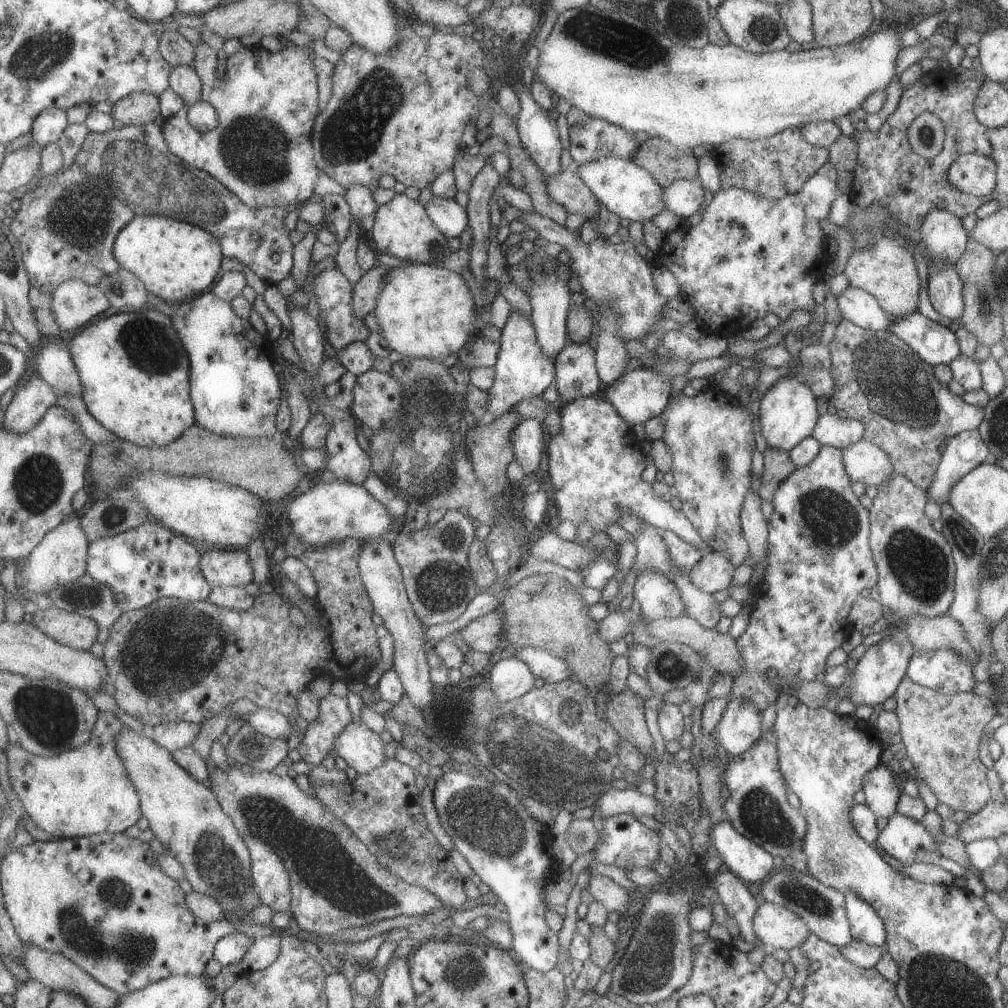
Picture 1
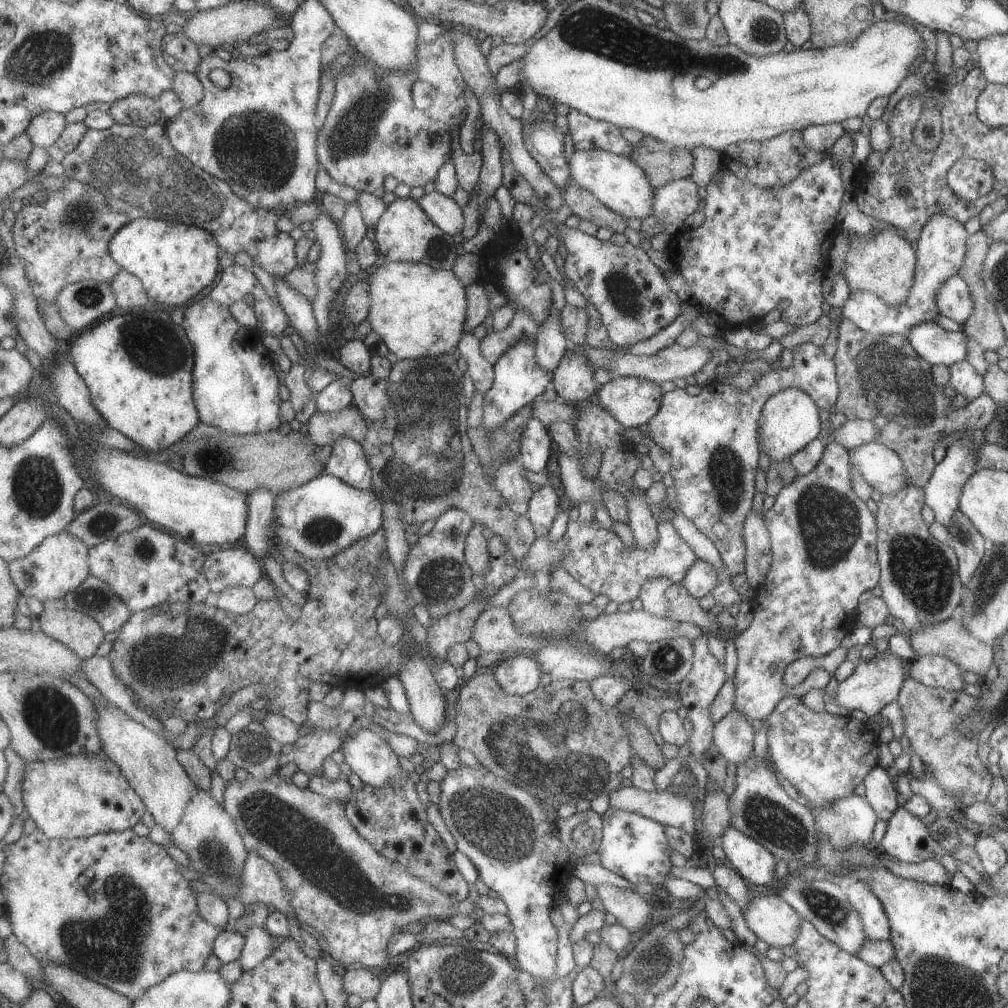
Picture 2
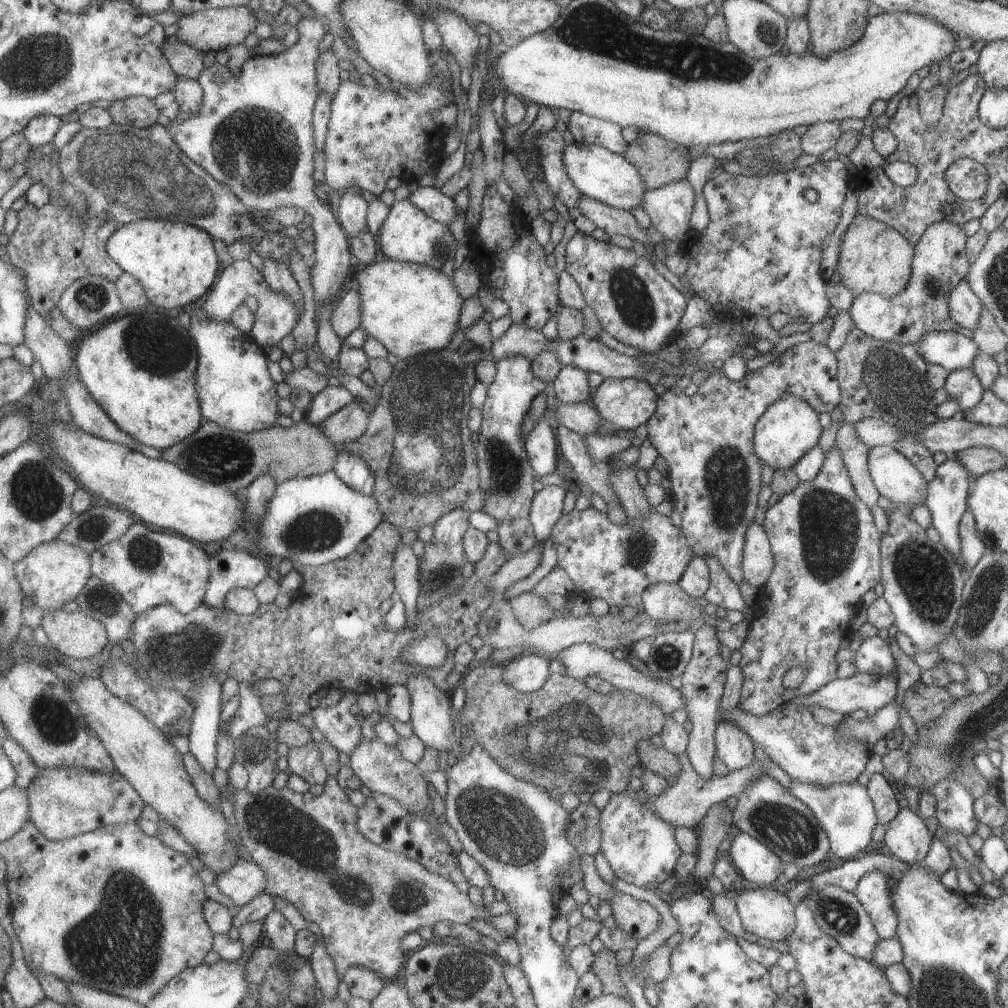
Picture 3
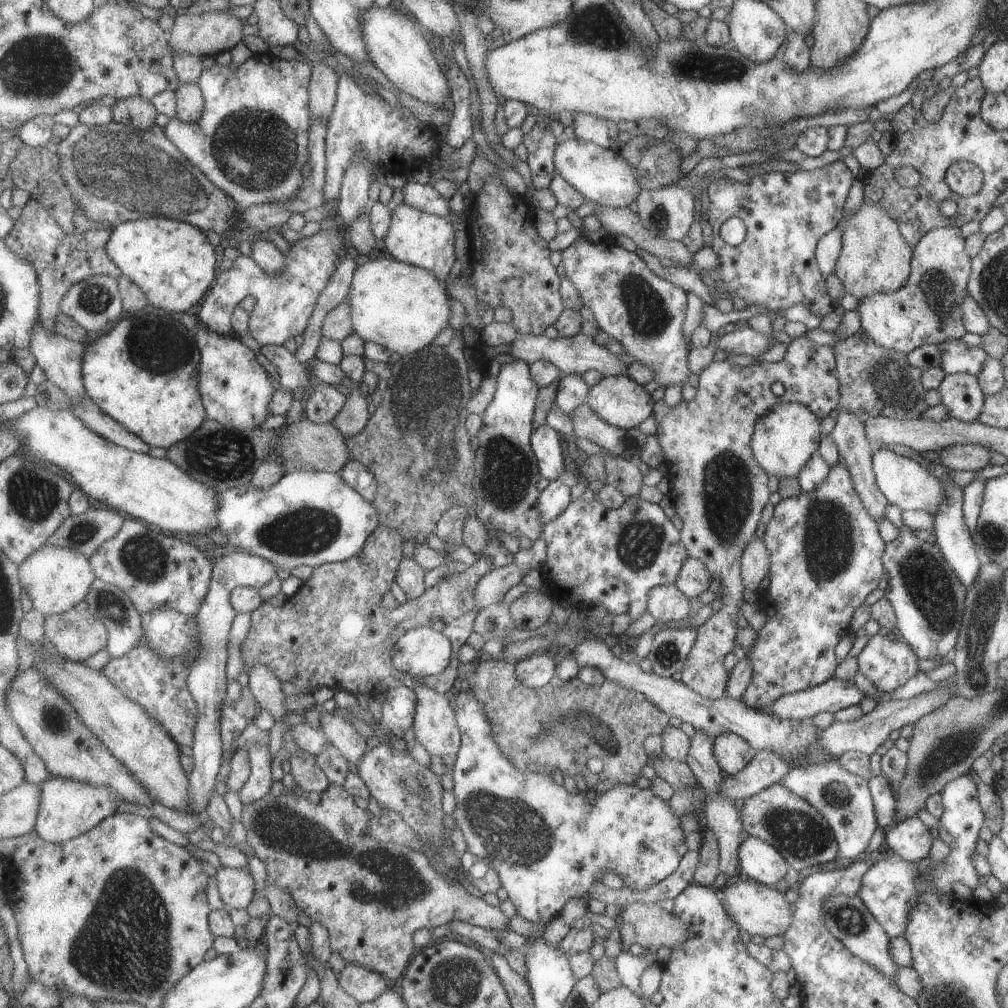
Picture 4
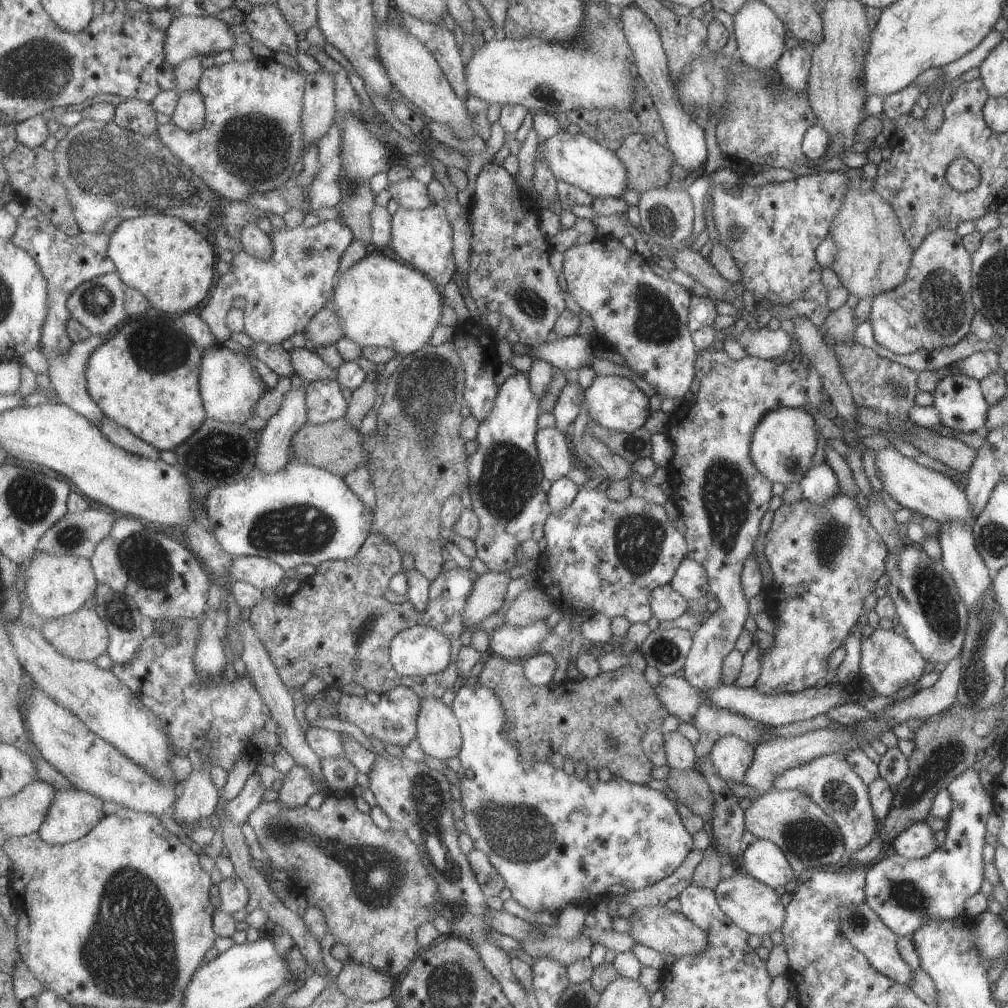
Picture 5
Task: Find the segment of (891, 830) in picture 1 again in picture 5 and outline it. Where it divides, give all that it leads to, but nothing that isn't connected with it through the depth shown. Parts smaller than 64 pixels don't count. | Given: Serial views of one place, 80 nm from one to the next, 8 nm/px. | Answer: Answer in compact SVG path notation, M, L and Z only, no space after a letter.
M917 821L903 829L890 844L894 852L908 859L920 859L936 849L933 831L925 821Z

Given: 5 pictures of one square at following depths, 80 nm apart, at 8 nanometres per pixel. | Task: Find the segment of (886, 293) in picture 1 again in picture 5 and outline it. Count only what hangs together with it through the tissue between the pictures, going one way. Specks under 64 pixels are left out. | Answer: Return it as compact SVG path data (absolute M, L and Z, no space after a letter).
M852 187L848 189L829 225L828 234L837 247L830 269L853 296L872 298L904 281L914 250L903 236L891 206L871 189L863 194Z

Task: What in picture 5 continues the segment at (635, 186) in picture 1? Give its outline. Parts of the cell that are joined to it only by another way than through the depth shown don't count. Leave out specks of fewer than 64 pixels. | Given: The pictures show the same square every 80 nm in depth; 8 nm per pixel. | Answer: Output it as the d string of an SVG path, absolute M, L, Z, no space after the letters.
M561 130L557 135L544 140L542 156L545 164L553 172L556 180L564 180L567 184L580 188L584 193L594 198L619 198L625 190L630 189L629 179L626 178L626 166L613 151L609 151L604 144L584 134L568 134Z

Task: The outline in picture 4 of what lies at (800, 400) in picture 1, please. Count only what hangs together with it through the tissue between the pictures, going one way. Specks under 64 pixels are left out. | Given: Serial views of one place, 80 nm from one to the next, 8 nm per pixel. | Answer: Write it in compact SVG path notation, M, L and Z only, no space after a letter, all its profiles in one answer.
M779 403L754 422L750 447L757 464L767 476L795 477L805 461L816 451L819 439L818 419L803 403Z

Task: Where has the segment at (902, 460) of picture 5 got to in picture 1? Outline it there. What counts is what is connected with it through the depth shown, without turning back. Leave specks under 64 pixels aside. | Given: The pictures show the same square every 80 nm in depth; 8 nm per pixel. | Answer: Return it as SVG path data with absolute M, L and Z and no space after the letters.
M863 438L842 448L841 454L843 468L851 482L861 482L877 488L893 473L887 455Z

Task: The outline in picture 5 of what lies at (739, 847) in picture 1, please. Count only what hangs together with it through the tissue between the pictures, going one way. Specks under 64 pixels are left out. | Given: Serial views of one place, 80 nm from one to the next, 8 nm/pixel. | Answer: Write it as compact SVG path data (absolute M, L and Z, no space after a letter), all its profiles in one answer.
M757 838L743 850L739 869L772 889L784 885L793 874L782 850Z

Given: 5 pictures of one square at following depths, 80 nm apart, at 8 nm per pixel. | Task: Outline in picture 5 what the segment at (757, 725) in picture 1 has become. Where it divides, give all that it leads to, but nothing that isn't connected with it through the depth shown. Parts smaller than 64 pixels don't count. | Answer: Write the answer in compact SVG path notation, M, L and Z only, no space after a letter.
M735 735L718 738L709 749L712 769L727 784L737 785L751 764L754 748Z

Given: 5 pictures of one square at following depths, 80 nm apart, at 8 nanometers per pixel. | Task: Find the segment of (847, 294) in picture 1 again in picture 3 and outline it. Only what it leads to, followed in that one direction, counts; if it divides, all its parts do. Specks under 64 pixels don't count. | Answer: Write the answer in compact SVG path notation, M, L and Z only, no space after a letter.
M940 220L929 225L914 244L910 277L906 287L890 299L877 293L862 292L846 310L855 327L867 336L899 344L913 343L927 331L953 331L948 315L948 294L957 281L965 278L969 264L965 252L966 236L961 225Z

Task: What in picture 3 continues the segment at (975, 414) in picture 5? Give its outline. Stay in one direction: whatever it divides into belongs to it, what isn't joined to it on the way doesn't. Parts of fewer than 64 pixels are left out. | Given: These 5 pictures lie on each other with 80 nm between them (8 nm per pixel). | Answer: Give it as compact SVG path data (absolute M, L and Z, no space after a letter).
M970 368L949 371L942 387L947 392L947 400L957 402L959 412L973 408L984 391L977 375Z

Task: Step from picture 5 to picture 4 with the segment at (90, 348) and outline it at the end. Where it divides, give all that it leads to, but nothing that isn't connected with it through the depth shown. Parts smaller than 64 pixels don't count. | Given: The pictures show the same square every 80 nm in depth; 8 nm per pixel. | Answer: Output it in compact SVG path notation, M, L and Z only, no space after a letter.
M41 322L35 323L30 352L35 356L36 363L44 371L47 380L61 388L69 398L71 404L74 403L75 399L80 399L81 397L89 395L86 384L84 383L82 369L83 357L86 346L89 343L90 342L81 344L55 331L47 330Z

